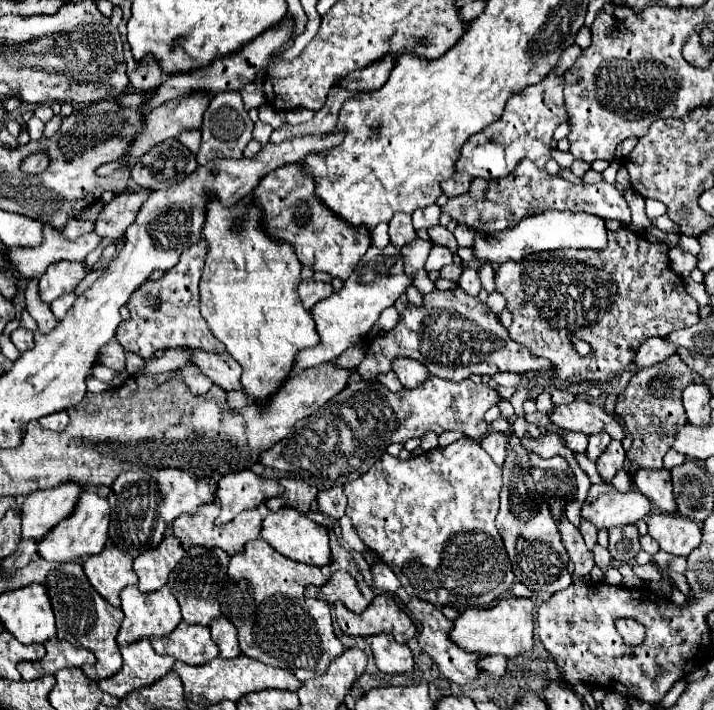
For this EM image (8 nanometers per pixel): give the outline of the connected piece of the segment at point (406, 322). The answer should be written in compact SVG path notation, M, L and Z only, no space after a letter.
M460 287L440 291L434 289L422 295L424 303L420 307L408 303L400 313L398 325L388 333L368 341L368 349L360 365L354 369L364 381L376 381L380 373L392 371L392 363L398 357L410 357L426 365L432 375L448 381L464 381L470 375L494 375L494 373L536 373L550 371L550 363L542 357L532 357L532 353L508 337L508 331L500 325L498 315L486 309L476 297L466 295Z

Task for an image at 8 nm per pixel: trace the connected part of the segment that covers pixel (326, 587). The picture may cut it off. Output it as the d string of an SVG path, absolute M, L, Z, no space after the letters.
M334 571L322 587L310 587L306 591L306 595L324 599L328 603L342 601L354 613L362 613L368 607L368 601L364 599L360 589L356 587L356 581L346 571Z

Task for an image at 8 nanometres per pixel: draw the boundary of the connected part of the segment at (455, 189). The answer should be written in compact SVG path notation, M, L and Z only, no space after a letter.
M454 173L448 181L444 181L440 187L444 191L446 197L458 197L462 193L468 191L468 185L470 185L472 177L466 177L464 173Z

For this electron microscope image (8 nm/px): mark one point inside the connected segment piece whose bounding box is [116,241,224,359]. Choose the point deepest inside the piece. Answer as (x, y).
(164, 313)

